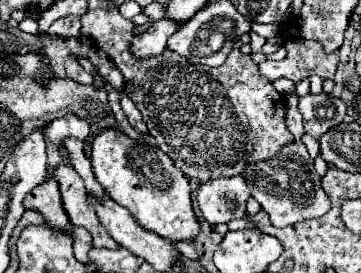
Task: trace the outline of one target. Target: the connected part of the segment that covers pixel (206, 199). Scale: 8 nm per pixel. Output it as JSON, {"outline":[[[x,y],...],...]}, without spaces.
{"outline":[[[242,176],[218,178],[200,184],[198,206],[206,222],[222,224],[234,218],[244,218],[246,202],[252,196],[246,180]]]}

